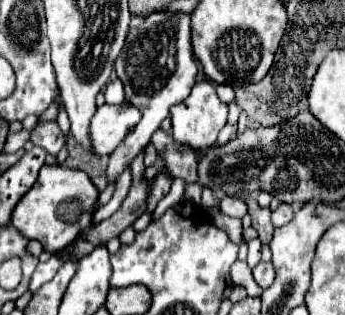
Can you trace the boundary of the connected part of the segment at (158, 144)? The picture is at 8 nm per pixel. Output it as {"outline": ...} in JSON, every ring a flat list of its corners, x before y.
{"outline":[[159,128,159,130,155,130,155,134,151,136,151,144,157,148,157,154,163,158,163,144,179,144,179,142,175,142,175,140,171,138,171,134,167,134,167,132,163,132,163,130]]}

